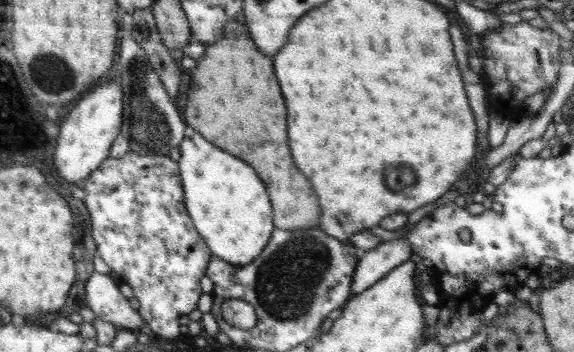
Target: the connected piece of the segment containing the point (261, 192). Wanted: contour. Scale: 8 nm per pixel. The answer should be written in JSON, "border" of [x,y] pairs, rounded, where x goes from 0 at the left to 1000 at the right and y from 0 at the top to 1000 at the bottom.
{"border":[[[322,364],[312,409],[314,500],[322,500],[321,568],[329,568],[336,636],[371,724],[402,753],[423,756],[451,733],[472,676],[472,574],[451,494],[420,449],[361,403],[336,364]]]}

